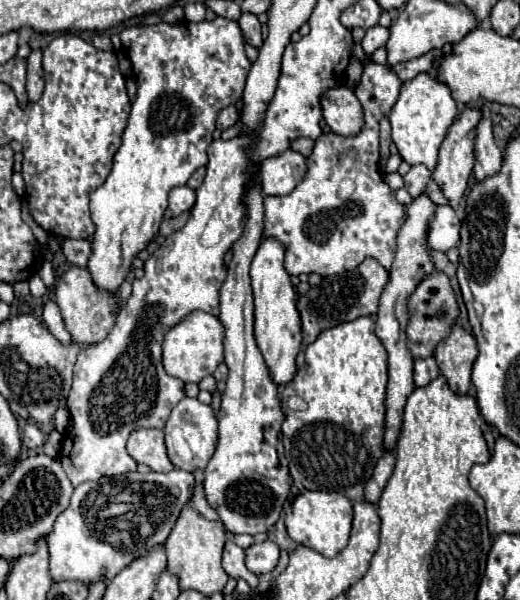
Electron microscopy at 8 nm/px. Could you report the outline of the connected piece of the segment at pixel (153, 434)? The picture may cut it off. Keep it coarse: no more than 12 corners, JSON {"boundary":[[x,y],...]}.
{"boundary":[[137,429],[129,455],[153,471],[173,471],[161,429]]}

